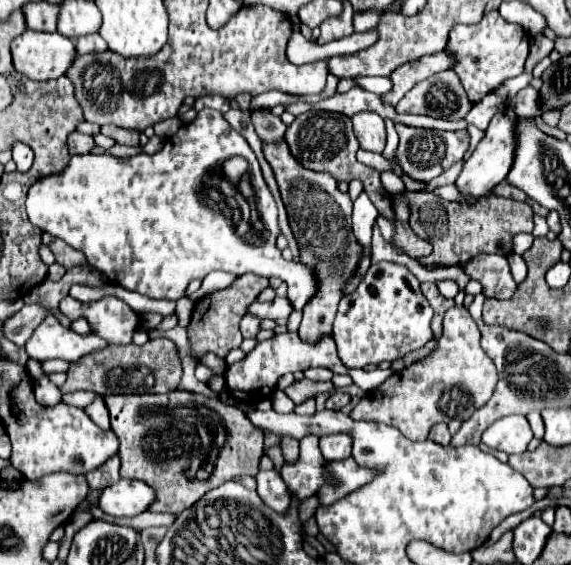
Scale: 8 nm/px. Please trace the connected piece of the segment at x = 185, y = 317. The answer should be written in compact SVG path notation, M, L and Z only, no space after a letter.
M183 297L181 301L177 301L177 319L179 319L179 325L181 327L187 327L189 325L191 311L193 311L193 301L191 299Z

